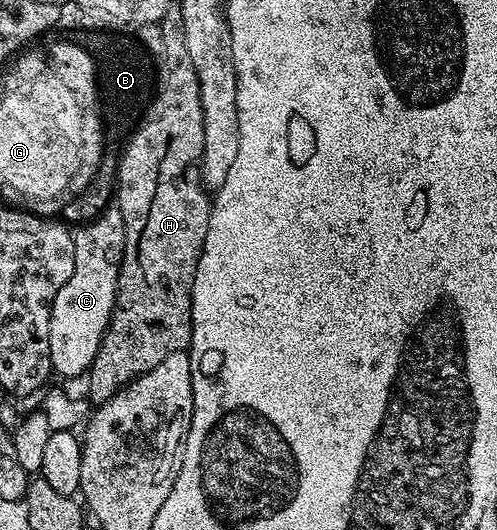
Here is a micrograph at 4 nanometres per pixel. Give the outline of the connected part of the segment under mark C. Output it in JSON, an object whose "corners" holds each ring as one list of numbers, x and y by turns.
{"corners":[[110,206,73,232,75,270,55,294,49,319,49,349,53,371,58,377,83,376,95,362,99,346,109,329,113,306,117,303,117,275,125,253,123,214]]}

